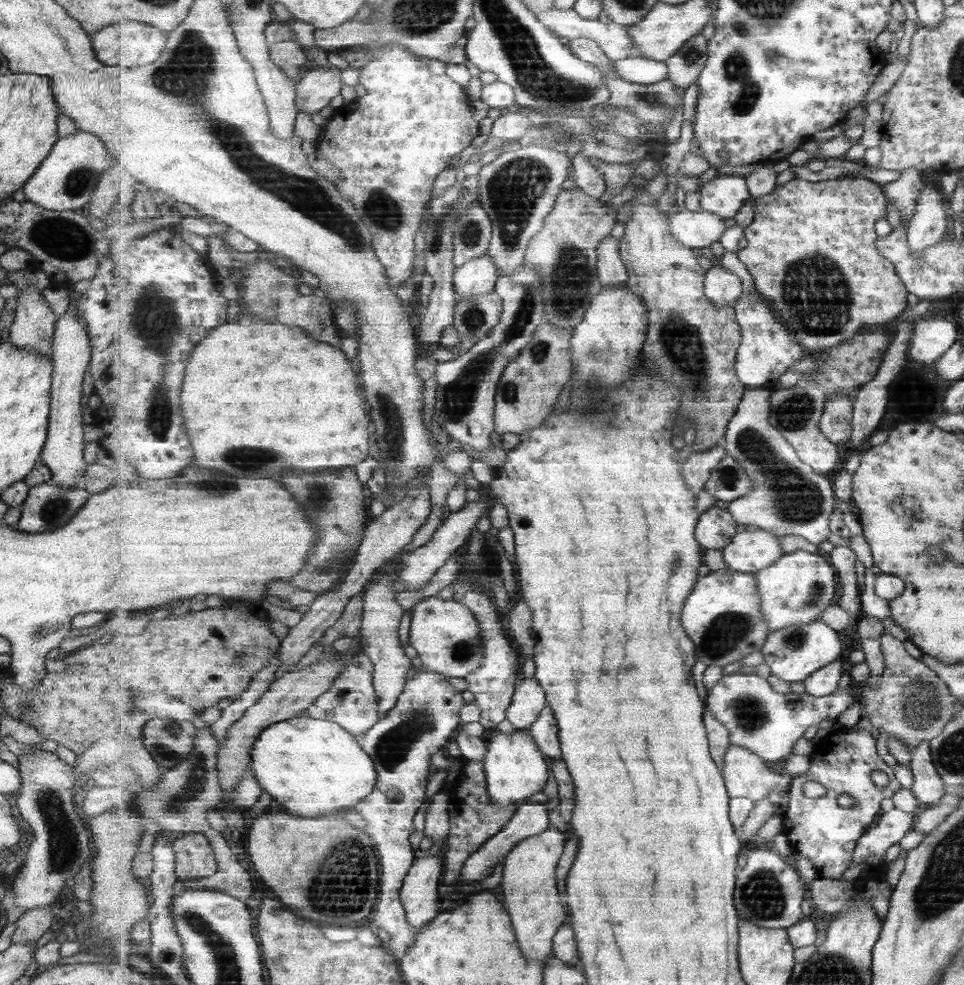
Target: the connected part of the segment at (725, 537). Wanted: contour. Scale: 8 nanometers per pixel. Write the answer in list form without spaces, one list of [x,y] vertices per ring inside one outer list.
[[[713,507],[699,519],[696,535],[705,549],[723,550],[737,534],[738,521],[728,508]]]

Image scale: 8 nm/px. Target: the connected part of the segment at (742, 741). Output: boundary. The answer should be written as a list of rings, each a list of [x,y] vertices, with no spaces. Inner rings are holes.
[[[731,673],[725,675],[706,695],[706,708],[730,732],[733,745],[751,749],[770,765],[778,767],[779,761],[786,761],[792,754],[797,740],[801,740],[807,728],[825,722],[836,721],[851,704],[860,697],[853,696],[848,687],[839,688],[827,696],[813,696],[811,693],[797,694],[776,692],[765,678],[755,674]]]

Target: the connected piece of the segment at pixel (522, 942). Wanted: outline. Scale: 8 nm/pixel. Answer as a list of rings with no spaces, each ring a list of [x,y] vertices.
[[[551,825],[545,832],[522,840],[503,861],[499,893],[511,912],[519,946],[531,960],[545,960],[554,954],[554,936],[569,916],[567,905],[563,904],[564,898],[557,890],[558,877],[555,876],[559,858],[564,854],[565,842],[565,833]]]

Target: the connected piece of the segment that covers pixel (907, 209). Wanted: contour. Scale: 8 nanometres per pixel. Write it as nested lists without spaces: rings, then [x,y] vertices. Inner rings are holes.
[[[909,168],[901,172],[897,181],[883,185],[886,196],[890,199],[892,205],[897,208],[902,222],[909,220],[914,213],[918,196],[922,194],[922,188],[924,187],[921,180],[921,172]]]

